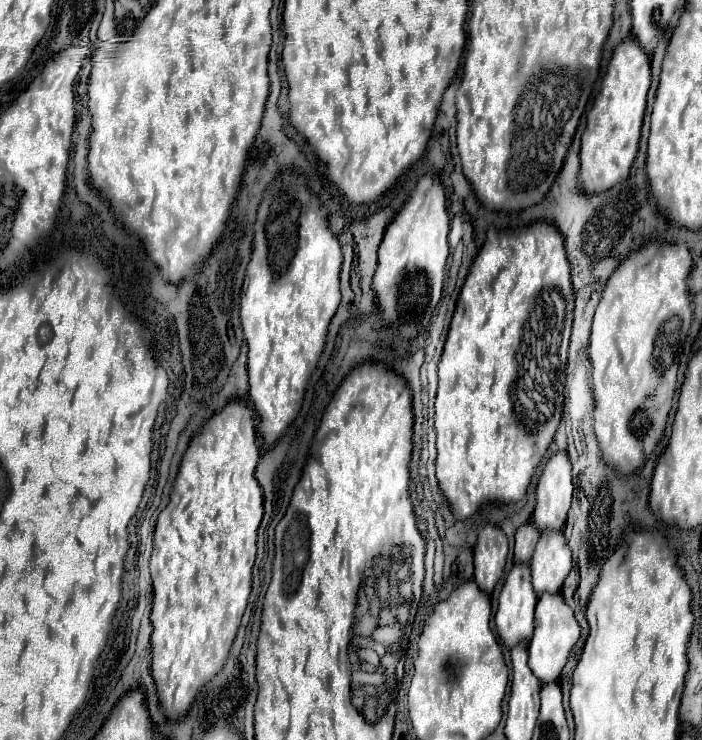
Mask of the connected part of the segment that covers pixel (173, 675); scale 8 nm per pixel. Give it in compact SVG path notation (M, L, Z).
M230 400L192 436L180 462L170 502L158 516L154 552L150 560L154 584L152 676L156 680L164 714L170 720L184 716L198 690L222 670L240 626L250 596L252 566L256 558L256 530L264 514L262 488L254 478L258 458L260 450L256 444L254 410L240 400Z

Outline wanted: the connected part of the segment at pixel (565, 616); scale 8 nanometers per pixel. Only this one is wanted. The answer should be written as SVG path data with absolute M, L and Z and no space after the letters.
M540 594L536 604L534 634L528 646L528 666L542 684L556 682L560 678L560 672L568 660L568 654L572 646L578 642L578 638L580 638L580 628L574 620L572 608L564 602L562 594Z

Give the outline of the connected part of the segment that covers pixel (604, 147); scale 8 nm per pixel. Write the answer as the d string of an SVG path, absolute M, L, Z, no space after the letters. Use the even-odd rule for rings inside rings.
M634 38L622 40L602 78L602 88L586 114L586 130L580 142L580 188L584 192L604 192L616 186L626 174L638 152L640 128L650 88L650 58Z

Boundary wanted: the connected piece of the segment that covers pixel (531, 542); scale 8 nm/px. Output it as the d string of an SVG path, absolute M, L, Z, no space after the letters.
M532 520L526 522L524 526L520 526L516 530L516 536L514 536L514 540L516 540L516 544L514 544L514 560L516 562L528 562L532 552L534 552L534 546L536 546L538 538L540 538L540 530L532 524Z

